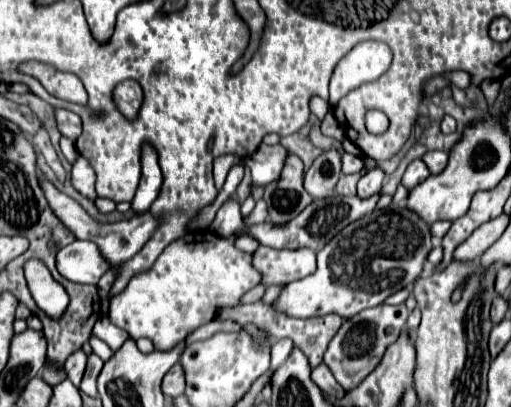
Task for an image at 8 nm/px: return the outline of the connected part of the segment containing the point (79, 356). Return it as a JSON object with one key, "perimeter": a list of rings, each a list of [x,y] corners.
{"perimeter":[[[75,351],[73,355],[69,355],[69,359],[65,363],[65,375],[67,375],[67,379],[71,379],[73,385],[81,383],[85,365],[87,365],[87,355],[83,351]]]}

